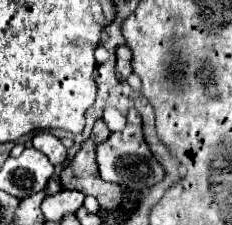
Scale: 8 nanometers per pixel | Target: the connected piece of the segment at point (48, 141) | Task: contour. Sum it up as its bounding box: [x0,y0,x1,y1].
[33,132,67,166]

